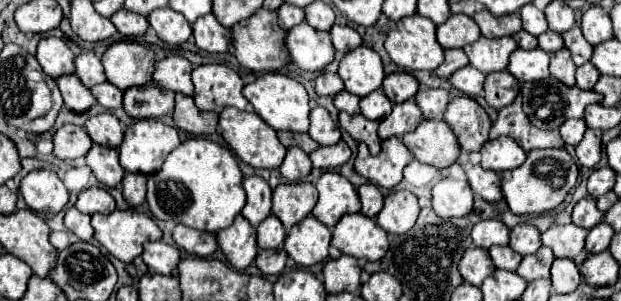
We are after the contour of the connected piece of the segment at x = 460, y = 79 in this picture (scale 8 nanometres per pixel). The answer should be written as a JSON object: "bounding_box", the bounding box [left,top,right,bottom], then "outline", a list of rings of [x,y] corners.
{"bounding_box":[450,65,484,97],"outline":[[[466,65],[466,67],[462,67],[460,71],[452,73],[450,83],[452,83],[458,91],[462,91],[464,95],[476,97],[476,95],[482,93],[484,73],[480,73],[480,71],[478,71],[476,67],[472,67],[472,65]]]}

